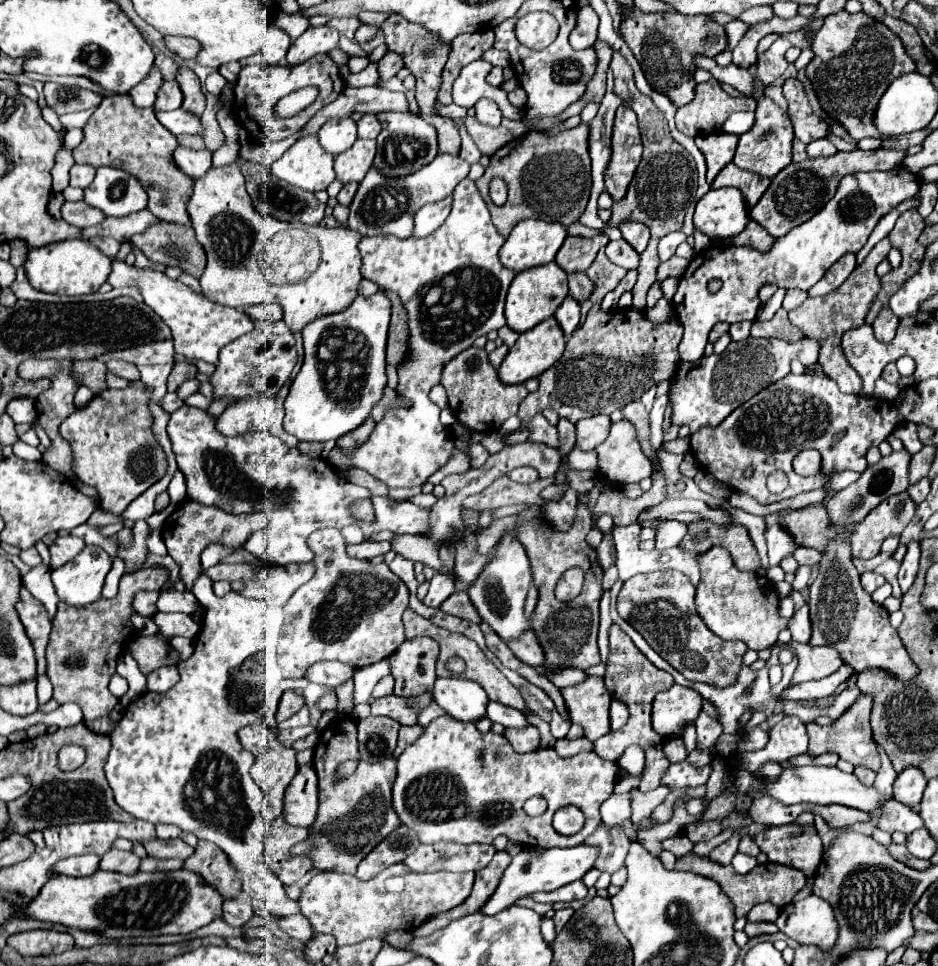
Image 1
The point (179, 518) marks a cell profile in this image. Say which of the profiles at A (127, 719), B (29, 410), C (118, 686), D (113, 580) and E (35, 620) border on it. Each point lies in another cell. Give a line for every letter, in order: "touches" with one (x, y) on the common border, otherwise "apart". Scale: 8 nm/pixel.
A: touches (195, 581)
B: apart
C: apart
D: apart
E: apart

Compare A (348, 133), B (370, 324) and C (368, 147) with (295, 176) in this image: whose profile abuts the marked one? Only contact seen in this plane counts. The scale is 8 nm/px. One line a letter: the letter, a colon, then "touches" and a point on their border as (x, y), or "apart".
A: touches (323, 147)
B: apart
C: touches (333, 167)

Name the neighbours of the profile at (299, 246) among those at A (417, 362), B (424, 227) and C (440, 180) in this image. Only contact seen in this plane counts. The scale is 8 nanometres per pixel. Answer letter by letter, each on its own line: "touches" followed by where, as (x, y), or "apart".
A: touches (360, 257)
B: apart
C: touches (354, 230)

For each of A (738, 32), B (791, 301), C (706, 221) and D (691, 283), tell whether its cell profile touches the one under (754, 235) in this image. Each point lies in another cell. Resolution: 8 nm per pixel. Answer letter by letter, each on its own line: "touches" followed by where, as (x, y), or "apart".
A: apart
B: apart
C: touches (738, 232)
D: touches (750, 246)

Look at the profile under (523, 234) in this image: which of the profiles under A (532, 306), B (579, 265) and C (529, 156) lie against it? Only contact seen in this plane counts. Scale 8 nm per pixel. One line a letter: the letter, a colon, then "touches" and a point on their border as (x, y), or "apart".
A: touches (535, 266)
B: touches (559, 248)
C: touches (535, 218)

